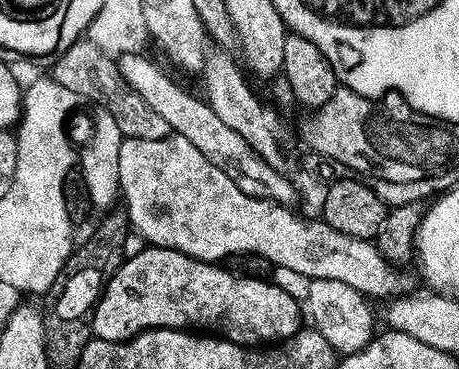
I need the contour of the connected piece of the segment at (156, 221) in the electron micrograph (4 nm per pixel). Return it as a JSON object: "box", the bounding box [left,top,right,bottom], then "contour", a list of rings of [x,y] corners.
{"box":[119,134,410,298],"contour":[[[176,134],[154,140],[122,139],[119,146],[120,199],[123,204],[125,200],[125,208],[129,211],[128,223],[134,233],[154,247],[178,249],[197,260],[209,263],[222,261],[221,258],[231,254],[257,254],[279,268],[305,277],[305,280],[339,280],[367,298],[385,298],[388,294],[404,295],[410,289],[408,278],[403,274],[395,277],[389,272],[391,264],[368,239],[343,234],[321,218],[300,220],[299,217],[292,216],[293,212],[282,204],[249,196],[229,174],[226,169],[215,166],[207,157],[199,154],[199,150],[195,150],[195,146],[187,142],[187,138]]]}

